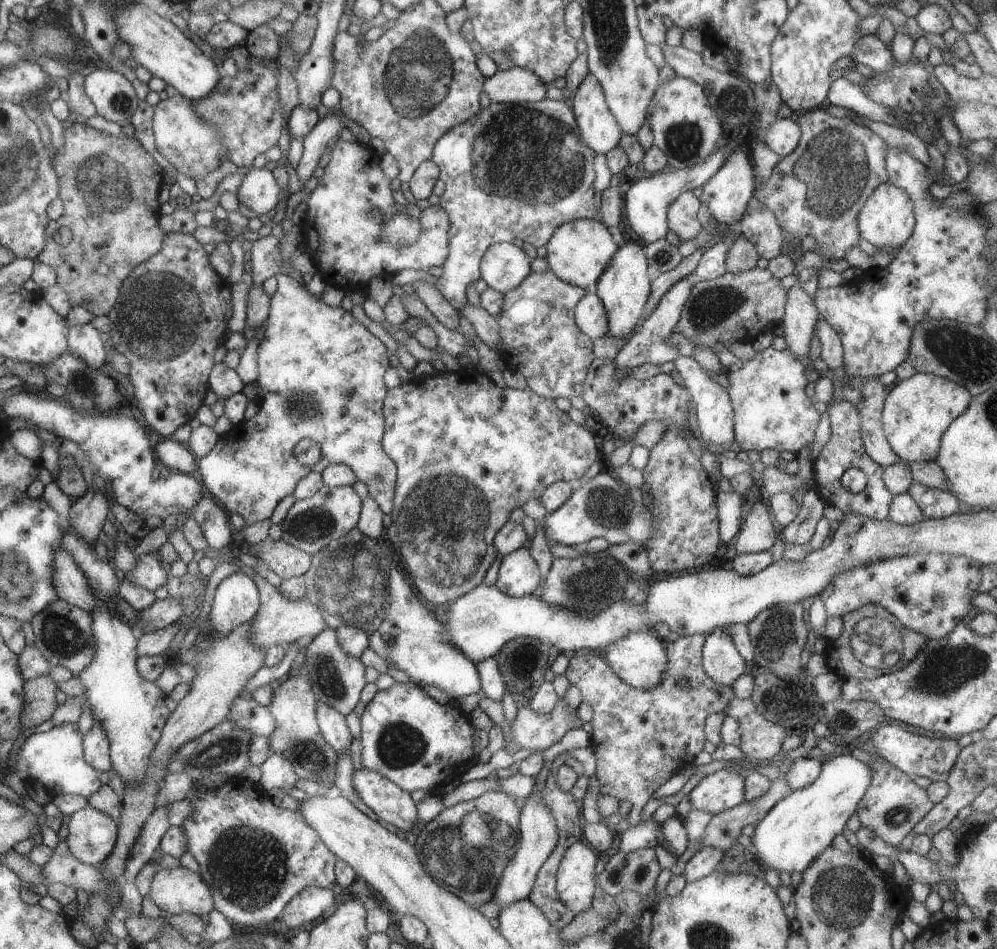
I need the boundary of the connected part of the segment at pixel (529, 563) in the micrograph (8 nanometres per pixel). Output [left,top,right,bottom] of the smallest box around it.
[495,548,538,597]

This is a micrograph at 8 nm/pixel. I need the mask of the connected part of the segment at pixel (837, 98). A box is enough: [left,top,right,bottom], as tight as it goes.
[826,77,901,128]

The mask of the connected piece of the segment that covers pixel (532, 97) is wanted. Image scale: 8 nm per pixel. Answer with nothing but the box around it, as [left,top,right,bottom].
[483,67,547,103]

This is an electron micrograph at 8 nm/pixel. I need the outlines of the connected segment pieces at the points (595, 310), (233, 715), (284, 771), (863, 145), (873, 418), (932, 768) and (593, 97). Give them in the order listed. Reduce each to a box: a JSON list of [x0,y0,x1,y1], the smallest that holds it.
[[574,290,607,341],[227,696,276,738],[257,751,299,794],[752,107,888,261],[842,377,900,467],[869,724,960,781],[569,73,621,155]]

